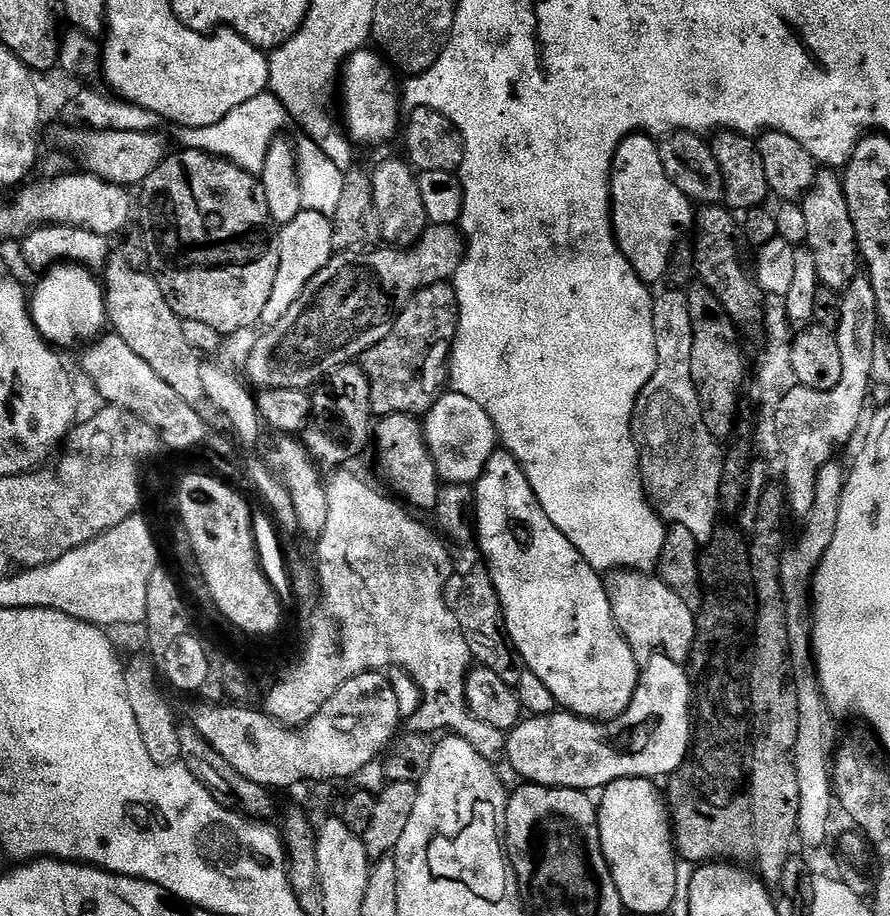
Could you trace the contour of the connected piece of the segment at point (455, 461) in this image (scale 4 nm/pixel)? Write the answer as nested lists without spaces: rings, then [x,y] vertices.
[[[451,390],[441,394],[423,417],[422,435],[436,467],[437,477],[444,484],[475,485],[486,462],[490,462],[490,458],[498,450],[496,427],[490,414],[486,414],[486,410],[478,406],[478,402],[466,398],[466,394]]]

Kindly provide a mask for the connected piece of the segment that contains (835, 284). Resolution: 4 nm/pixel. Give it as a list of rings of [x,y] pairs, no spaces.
[[[832,170],[817,171],[811,190],[802,197],[802,207],[806,214],[806,247],[814,254],[821,285],[833,290],[845,289],[858,275],[858,249],[843,179]]]

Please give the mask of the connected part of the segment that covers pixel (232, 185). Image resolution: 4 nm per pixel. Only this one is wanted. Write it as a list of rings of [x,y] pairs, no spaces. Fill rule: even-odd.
[[[186,148],[173,151],[165,156],[163,162],[146,177],[143,184],[139,185],[138,192],[140,192],[138,224],[144,229],[144,237],[148,243],[148,268],[151,275],[155,276],[162,294],[170,302],[170,306],[175,310],[177,316],[181,320],[202,322],[205,326],[210,326],[221,334],[244,332],[247,328],[254,327],[255,324],[259,325],[262,320],[262,312],[270,301],[270,292],[274,287],[274,278],[277,277],[279,264],[278,232],[270,216],[269,203],[266,202],[266,192],[263,190],[261,181],[253,173],[234,166],[220,156],[211,156],[193,148]]]

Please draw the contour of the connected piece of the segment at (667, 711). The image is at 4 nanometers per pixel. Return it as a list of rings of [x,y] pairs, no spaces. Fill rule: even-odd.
[[[659,654],[651,657],[643,665],[640,673],[640,681],[636,687],[634,698],[630,702],[628,709],[621,716],[616,716],[612,720],[587,720],[584,716],[576,716],[567,710],[557,710],[548,716],[528,716],[521,719],[520,723],[506,736],[506,761],[521,777],[521,781],[529,784],[541,784],[542,786],[550,786],[551,788],[579,788],[581,790],[603,790],[608,785],[613,784],[615,780],[629,780],[630,778],[638,778],[639,780],[655,781],[656,776],[671,777],[673,772],[678,772],[683,766],[684,761],[690,755],[690,745],[692,743],[692,730],[694,727],[694,701],[692,699],[692,682],[689,673],[686,671],[685,665],[675,664],[670,658]]]

